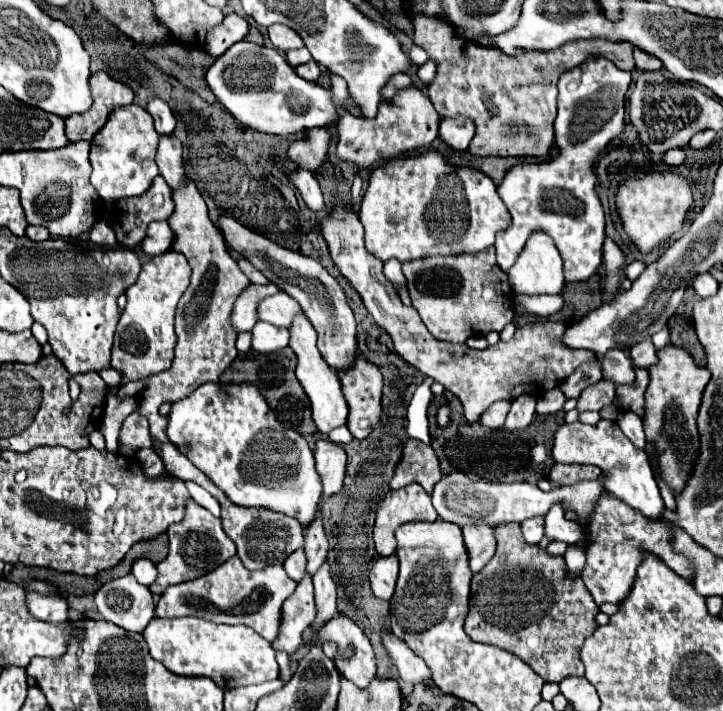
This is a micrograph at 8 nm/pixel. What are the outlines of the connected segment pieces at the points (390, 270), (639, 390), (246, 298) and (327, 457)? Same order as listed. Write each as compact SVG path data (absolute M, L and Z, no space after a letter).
M389 259L387 263L385 263L385 267L383 267L383 273L385 273L385 277L387 277L387 281L393 285L393 289L399 293L403 287L407 287L407 279L405 279L405 275L403 275L403 271L401 271L401 263L397 261L397 259Z
M635 369L635 373L637 373L637 379L633 385L619 387L615 405L621 411L633 411L637 415L643 415L643 395L645 395L645 387L649 383L649 373L639 371L639 369Z
M267 283L267 285L249 285L249 289L237 297L233 313L231 313L231 323L235 333L243 333L243 331L251 331L253 325L257 323L255 311L257 311L257 303L261 299L265 299L267 295L277 293L279 287L275 283Z
M319 439L313 453L315 469L323 483L323 497L339 493L345 479L345 451L327 439Z

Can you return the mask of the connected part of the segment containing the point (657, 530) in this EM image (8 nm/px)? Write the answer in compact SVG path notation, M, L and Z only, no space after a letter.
M603 495L601 503L597 503L597 511L593 513L591 519L591 537L593 543L587 549L587 563L583 569L583 583L589 589L589 593L593 595L595 603L621 603L621 599L627 597L633 579L635 579L635 571L641 563L643 551L657 555L659 559L663 559L677 575L691 579L691 565L683 555L673 553L671 543L669 543L669 525L665 525L665 521L651 521L645 519L639 511L629 509L625 503L621 503L621 499L613 497L613 495Z

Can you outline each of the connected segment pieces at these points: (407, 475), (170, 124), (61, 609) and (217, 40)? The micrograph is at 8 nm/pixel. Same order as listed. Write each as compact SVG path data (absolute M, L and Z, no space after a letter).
M409 439L403 447L403 459L395 467L391 489L401 489L415 481L427 493L433 493L433 487L441 477L443 475L435 451L417 439Z
M153 97L153 99L147 103L147 111L149 111L149 115L151 115L153 121L155 121L155 131L157 131L157 133L161 133L161 135L173 133L177 119L175 119L175 113L171 111L171 107L169 107L163 99Z
M27 595L29 613L45 623L63 623L67 621L67 601L65 599L45 599L41 595Z
M235 13L227 15L221 25L217 25L215 29L209 31L209 35L207 35L207 53L213 55L213 57L223 55L223 51L227 51L233 43L243 41L247 31L249 31L249 23L243 17L239 17Z

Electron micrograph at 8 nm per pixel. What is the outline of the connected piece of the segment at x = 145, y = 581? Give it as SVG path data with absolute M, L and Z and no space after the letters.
M137 559L133 563L133 569L131 569L133 577L141 583L141 585L151 585L153 579L157 577L157 569L155 565L149 561L149 559Z

